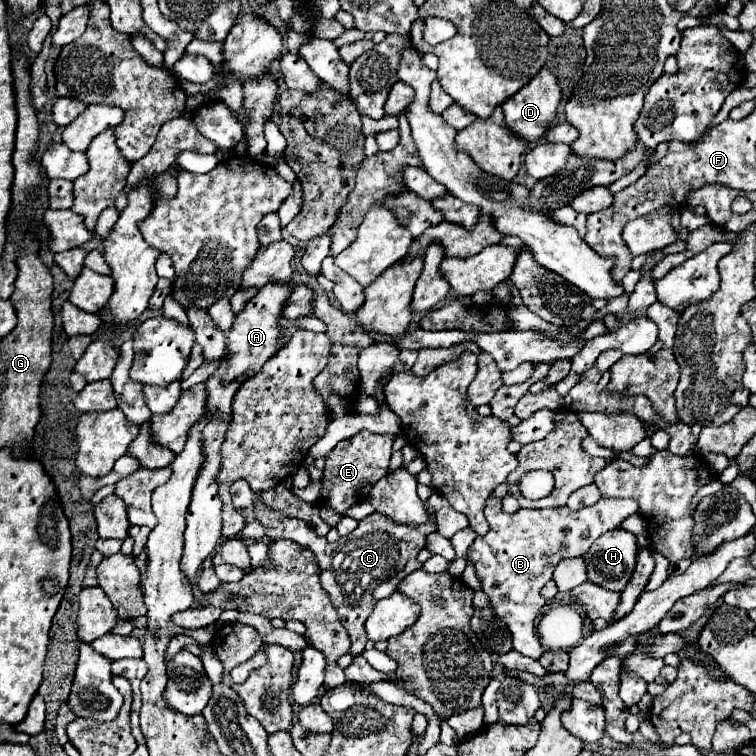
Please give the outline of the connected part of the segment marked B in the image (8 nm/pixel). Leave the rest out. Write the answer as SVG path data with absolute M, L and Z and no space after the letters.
M488 497L484 513L490 523L490 531L474 539L468 549L468 557L474 561L482 591L490 597L494 617L508 627L512 633L512 645L518 653L534 659L540 659L544 653L536 637L536 619L546 605L540 589L552 579L556 565L564 559L584 555L598 535L616 529L636 511L638 503L634 499L600 499L598 503L578 511L560 507L518 509L516 513L506 513L496 497Z

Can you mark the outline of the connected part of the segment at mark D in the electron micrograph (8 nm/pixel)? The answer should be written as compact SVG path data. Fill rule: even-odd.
M542 69L534 79L530 79L530 83L526 83L526 87L522 87L522 91L518 91L518 95L510 97L502 105L504 121L516 137L522 137L522 141L526 143L536 143L552 127L558 103L560 103L560 87L556 83L556 77L548 69Z

